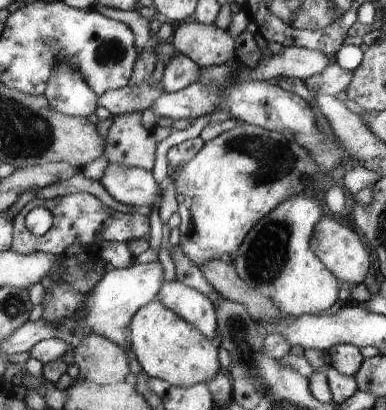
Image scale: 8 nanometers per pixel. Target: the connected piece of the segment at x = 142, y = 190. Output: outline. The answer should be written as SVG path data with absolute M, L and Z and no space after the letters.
M108 163L99 182L112 198L122 204L150 206L154 202L160 204L162 200L163 184L160 185L161 190L158 190L152 171L143 168Z

